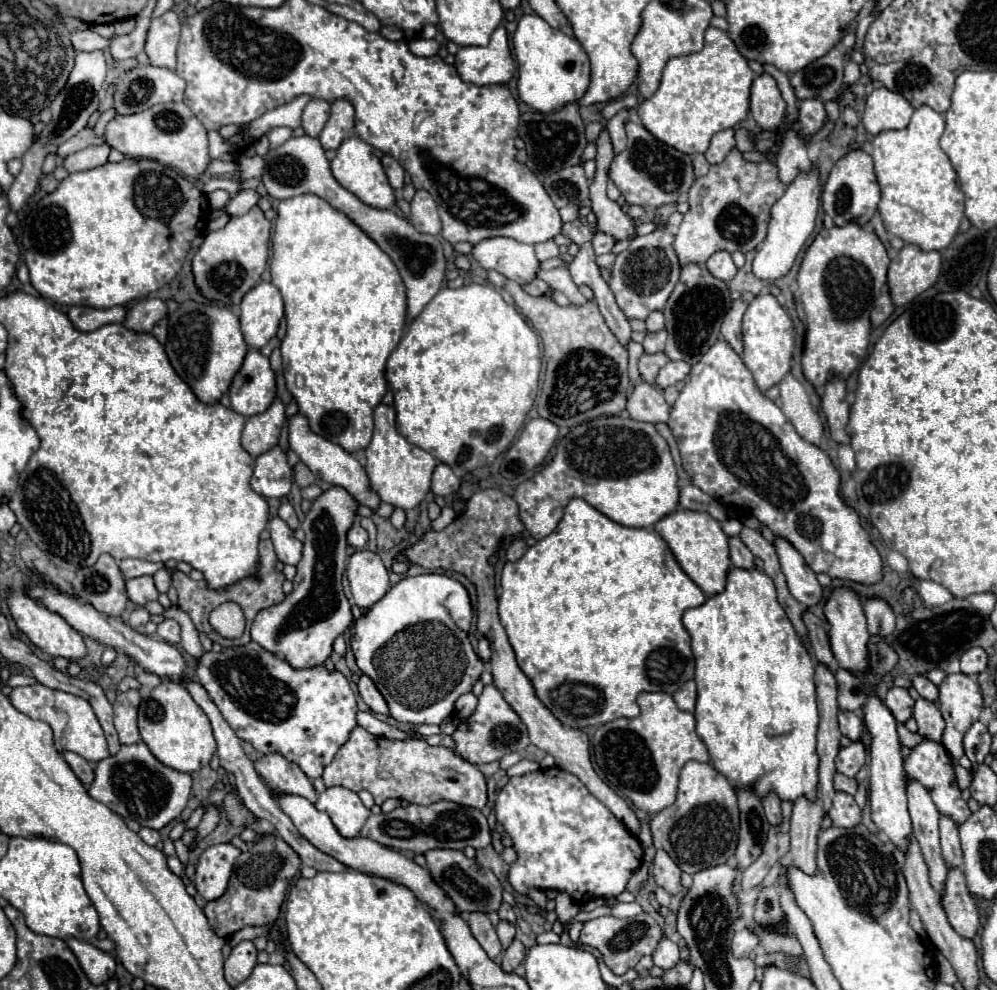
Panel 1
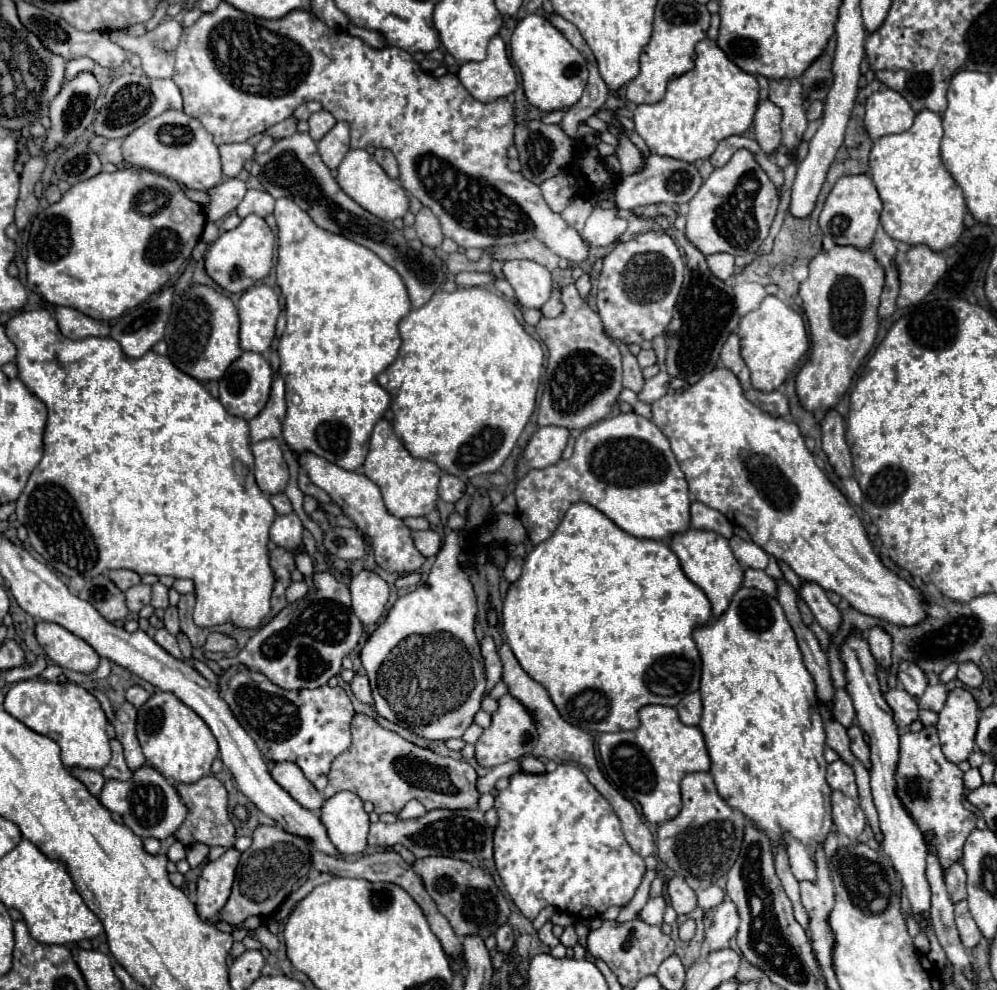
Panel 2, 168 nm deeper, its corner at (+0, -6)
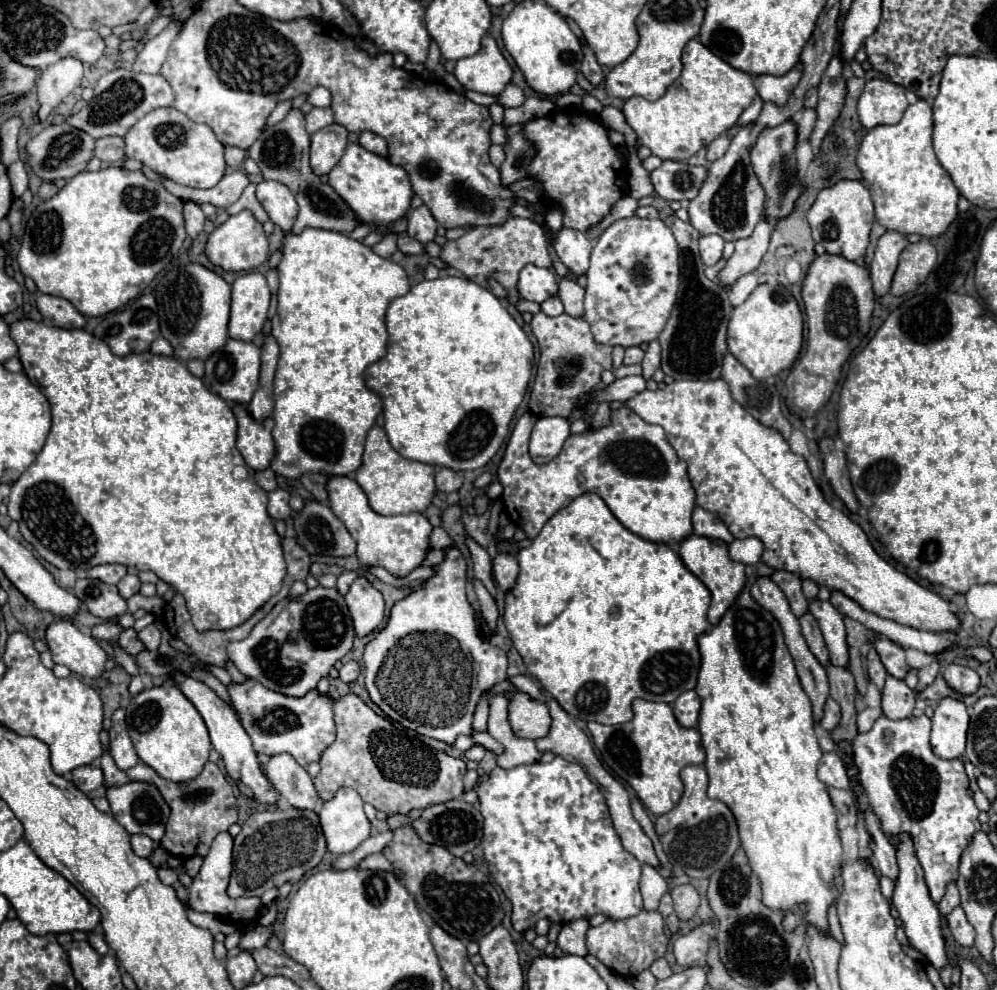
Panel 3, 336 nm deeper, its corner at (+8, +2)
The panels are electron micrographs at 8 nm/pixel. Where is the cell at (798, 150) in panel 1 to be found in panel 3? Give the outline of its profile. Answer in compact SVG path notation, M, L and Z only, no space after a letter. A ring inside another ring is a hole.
M797 64L793 70L789 70L783 76L771 76L771 74L761 74L755 78L755 88L759 92L759 96L765 102L773 102L777 106L785 106L791 90L797 86L799 78L801 78L801 64Z

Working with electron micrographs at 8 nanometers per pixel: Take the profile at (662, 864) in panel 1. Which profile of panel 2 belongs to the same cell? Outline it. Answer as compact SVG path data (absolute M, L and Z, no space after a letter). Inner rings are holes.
M673 878L667 884L667 894L671 900L671 906L675 908L677 914L689 914L697 908L697 896L695 892L687 886L683 878Z

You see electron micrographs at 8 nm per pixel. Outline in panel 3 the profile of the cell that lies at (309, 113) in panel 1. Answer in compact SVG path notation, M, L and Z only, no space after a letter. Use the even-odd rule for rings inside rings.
M313 108L305 118L307 118L307 132L315 134L317 130L333 124L333 110L331 108Z

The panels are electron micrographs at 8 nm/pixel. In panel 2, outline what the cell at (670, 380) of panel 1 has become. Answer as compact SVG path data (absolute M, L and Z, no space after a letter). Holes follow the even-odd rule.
M661 370L657 376L645 380L643 390L637 394L637 398L639 398L641 402L653 404L655 400L659 400L661 396L665 396L665 394L669 392L669 380L671 380L671 376L669 376L665 370Z

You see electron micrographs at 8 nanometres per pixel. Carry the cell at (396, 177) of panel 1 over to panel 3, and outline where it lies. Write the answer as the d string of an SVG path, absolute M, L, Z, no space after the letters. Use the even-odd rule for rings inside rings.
M361 132L359 144L361 144L365 150L369 150L369 152L373 152L373 154L377 154L377 156L383 156L383 158L387 156L387 142L385 142L381 136L373 134L373 132Z

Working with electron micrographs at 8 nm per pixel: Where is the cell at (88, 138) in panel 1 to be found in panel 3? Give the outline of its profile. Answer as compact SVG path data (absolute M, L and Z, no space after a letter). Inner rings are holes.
M105 136L105 138L99 138L95 140L95 156L105 162L105 164L111 164L119 158L123 158L123 138L119 136Z

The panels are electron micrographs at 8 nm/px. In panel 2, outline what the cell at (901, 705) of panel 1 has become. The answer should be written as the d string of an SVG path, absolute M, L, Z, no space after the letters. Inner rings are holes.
M891 688L885 694L885 702L891 706L893 720L899 730L907 730L911 722L919 718L917 700L911 694L907 694L903 688Z

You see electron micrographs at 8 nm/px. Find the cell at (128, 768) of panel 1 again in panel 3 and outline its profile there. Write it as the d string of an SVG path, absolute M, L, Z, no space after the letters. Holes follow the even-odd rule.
M127 782L123 786L111 786L111 788L107 788L107 800L111 804L113 818L129 834L147 834L155 842L159 842L163 838L165 822L167 822L171 810L155 786L151 786L149 782Z

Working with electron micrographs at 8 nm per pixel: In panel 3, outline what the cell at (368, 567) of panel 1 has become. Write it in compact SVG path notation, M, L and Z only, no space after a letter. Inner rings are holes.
M357 578L351 584L345 600L349 606L357 636L367 636L381 624L385 616L385 602L381 592L373 588L373 584L367 578Z

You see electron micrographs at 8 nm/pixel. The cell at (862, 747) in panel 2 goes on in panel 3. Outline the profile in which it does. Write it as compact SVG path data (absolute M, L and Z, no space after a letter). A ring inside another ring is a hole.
M925 714L903 720L881 716L869 732L853 738L853 758L859 770L859 780L871 802L871 810L879 816L883 832L887 836L899 832L911 834L931 898L939 902L945 894L947 882L957 878L963 848L981 824L977 820L979 810L967 794L969 778L963 764L933 754L929 732L931 720Z

